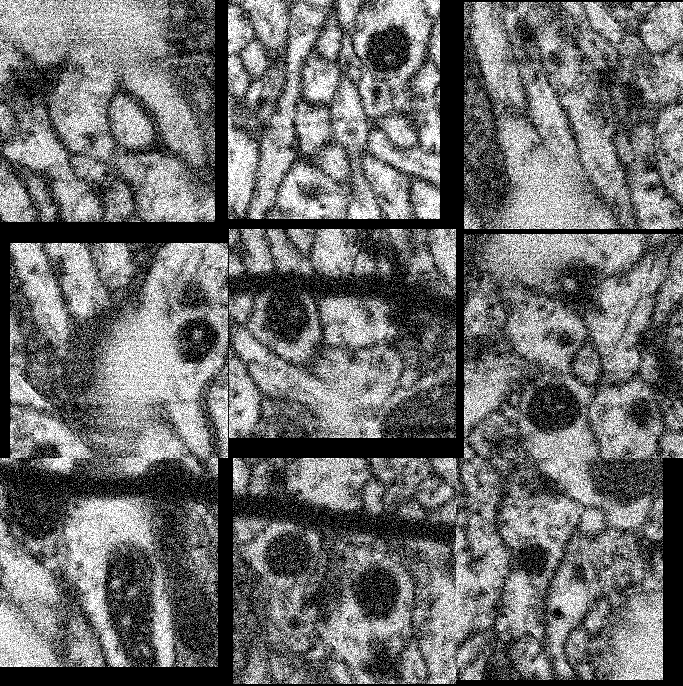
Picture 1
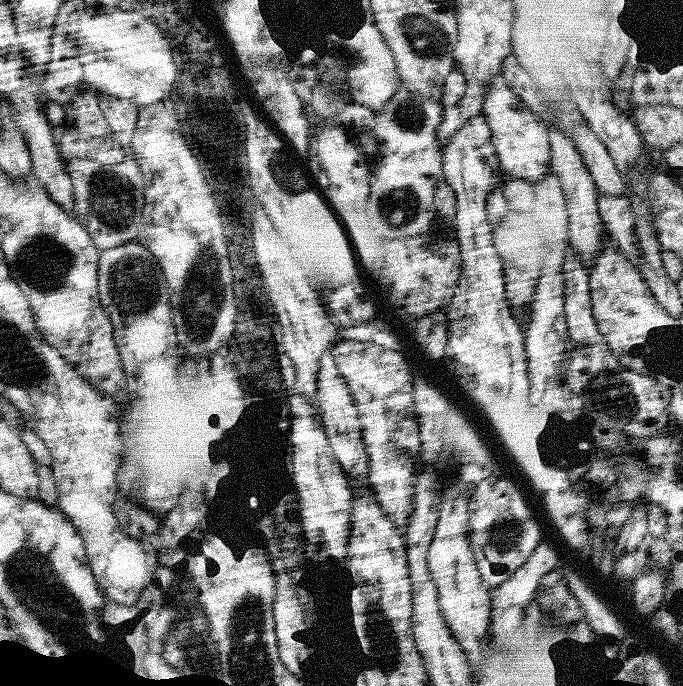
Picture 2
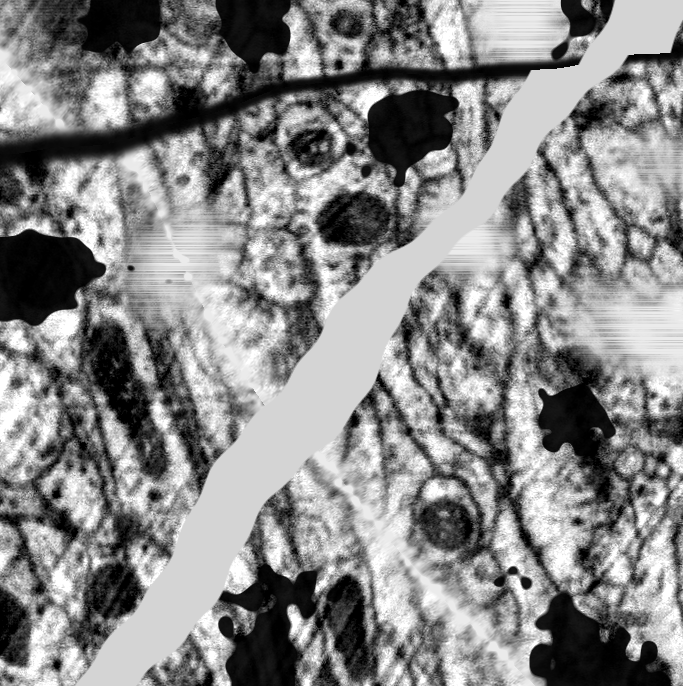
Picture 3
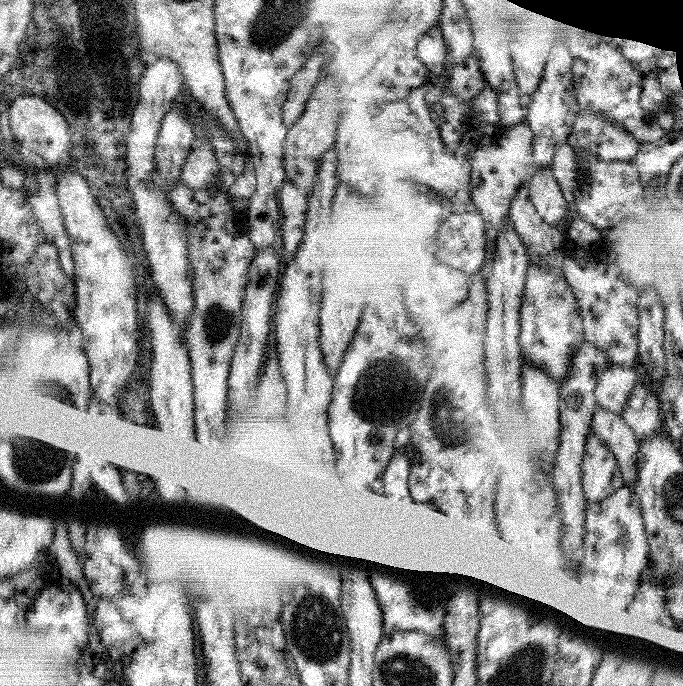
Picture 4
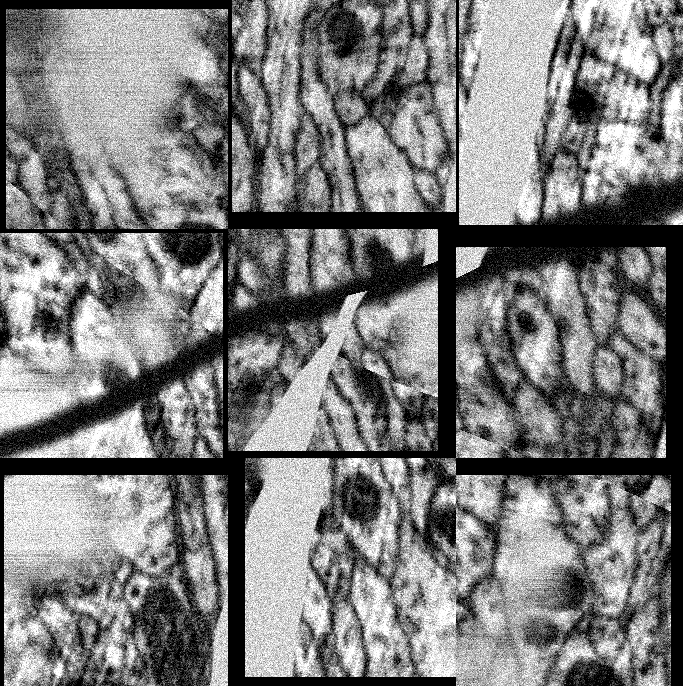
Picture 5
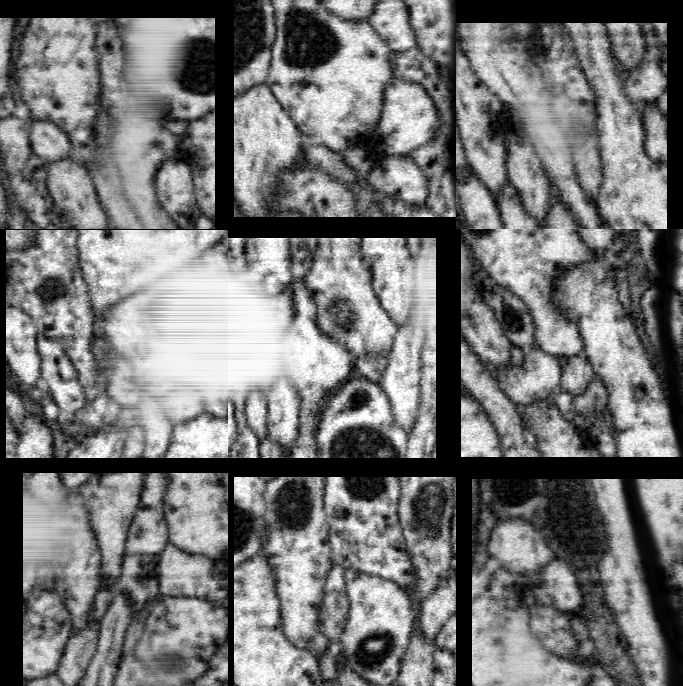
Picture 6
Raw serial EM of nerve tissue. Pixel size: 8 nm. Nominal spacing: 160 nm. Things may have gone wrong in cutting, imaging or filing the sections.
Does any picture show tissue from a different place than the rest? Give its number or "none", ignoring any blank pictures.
none

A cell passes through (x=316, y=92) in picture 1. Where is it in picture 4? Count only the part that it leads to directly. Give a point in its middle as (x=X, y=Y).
(x=618, y=196)

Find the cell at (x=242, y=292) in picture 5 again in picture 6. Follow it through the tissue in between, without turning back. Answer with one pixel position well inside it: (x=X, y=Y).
(x=51, y=143)

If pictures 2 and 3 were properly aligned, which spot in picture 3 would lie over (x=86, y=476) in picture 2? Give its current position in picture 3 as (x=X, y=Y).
(x=20, y=474)

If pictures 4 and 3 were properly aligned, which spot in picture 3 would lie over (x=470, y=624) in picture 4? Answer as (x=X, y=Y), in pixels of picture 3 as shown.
(x=509, y=476)

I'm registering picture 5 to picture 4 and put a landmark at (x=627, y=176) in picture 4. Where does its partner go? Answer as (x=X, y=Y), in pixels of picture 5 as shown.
(x=642, y=119)

